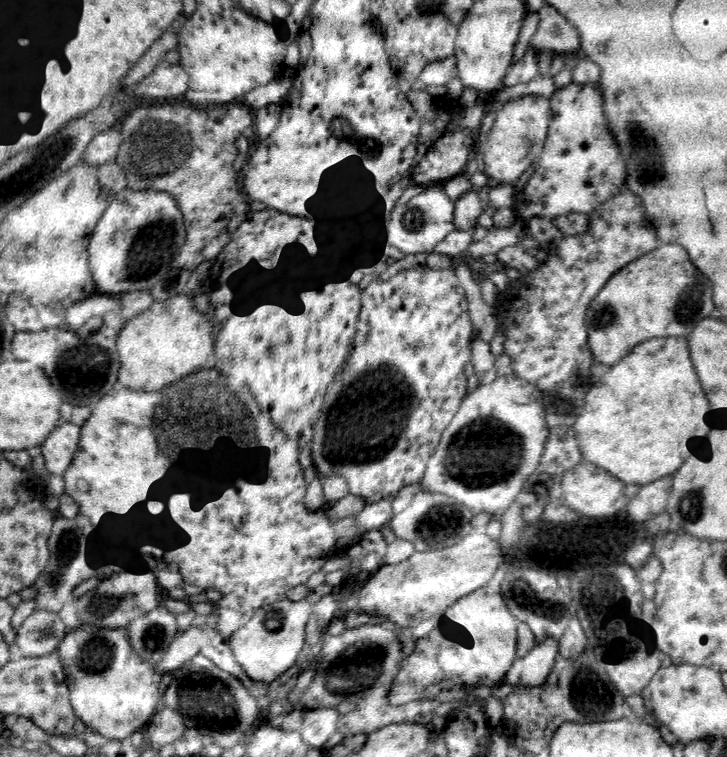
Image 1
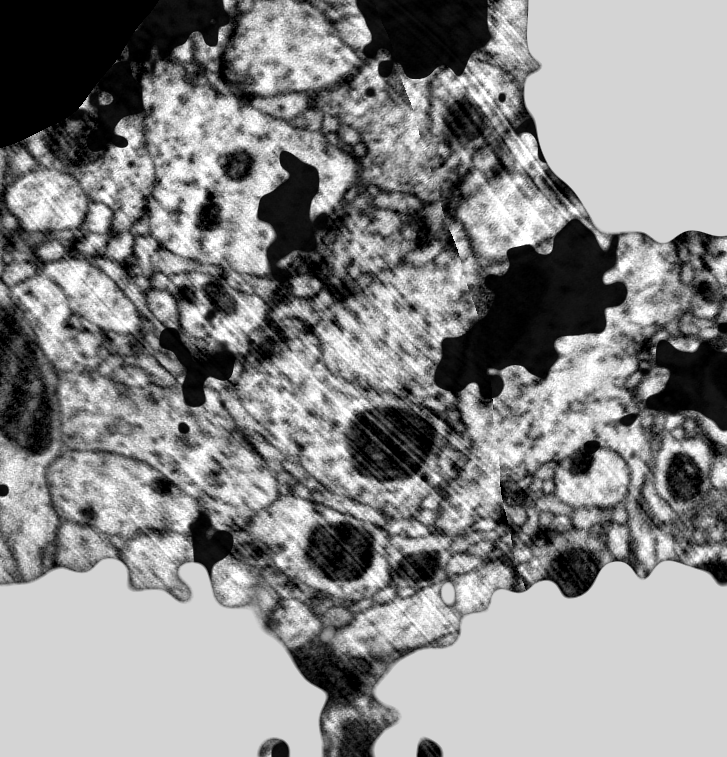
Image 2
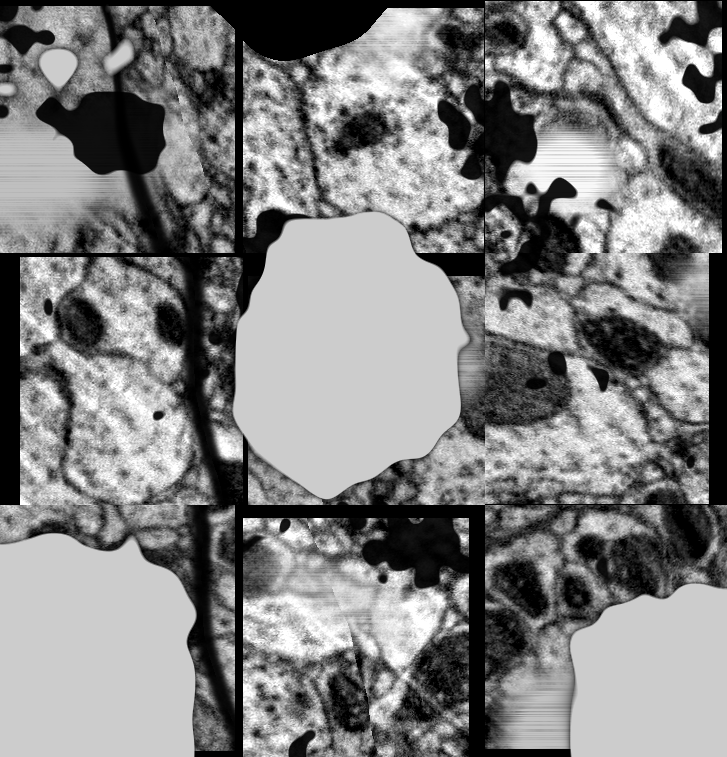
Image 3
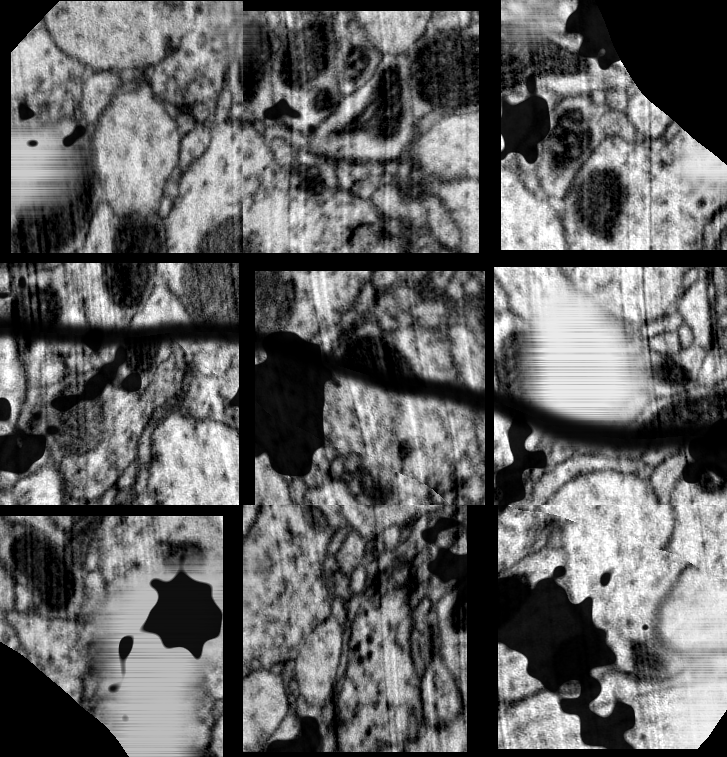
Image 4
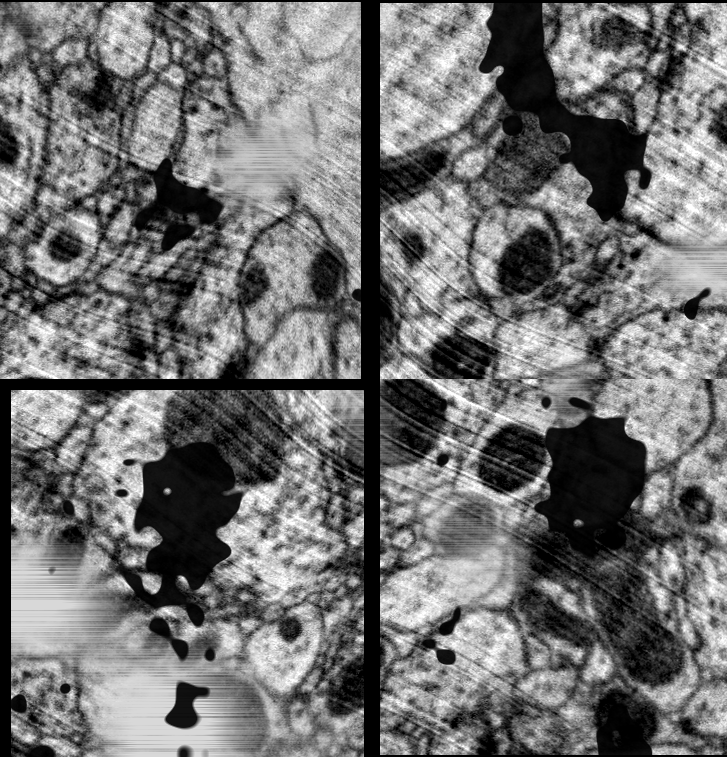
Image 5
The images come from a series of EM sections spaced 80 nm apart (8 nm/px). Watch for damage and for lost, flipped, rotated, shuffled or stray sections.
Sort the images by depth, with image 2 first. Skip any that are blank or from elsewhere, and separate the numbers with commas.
2, 1, 5, 3, 4

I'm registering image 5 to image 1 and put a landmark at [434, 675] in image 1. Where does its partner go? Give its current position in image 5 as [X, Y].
[422, 685]

